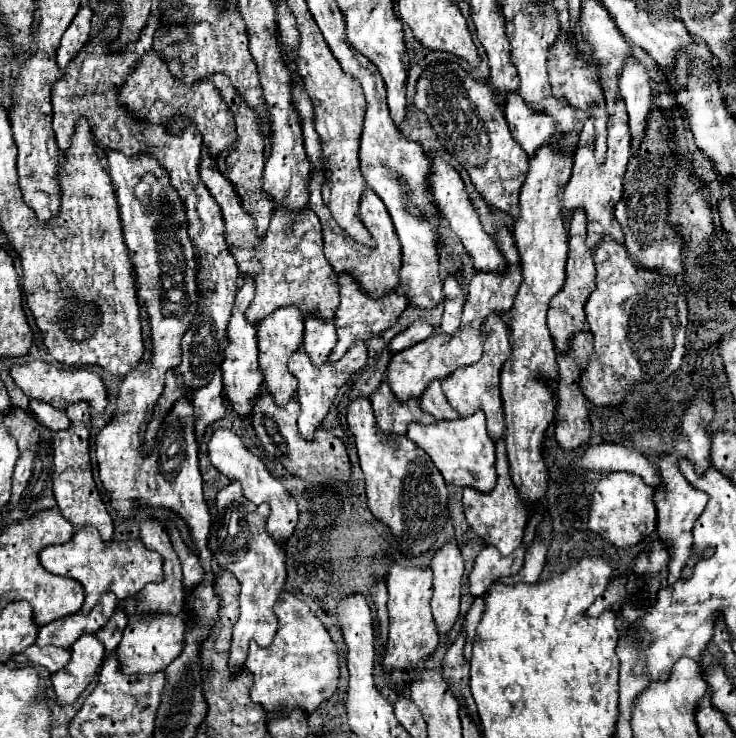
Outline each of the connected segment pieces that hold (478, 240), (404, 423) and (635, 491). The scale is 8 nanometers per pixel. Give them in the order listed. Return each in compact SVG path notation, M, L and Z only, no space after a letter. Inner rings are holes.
M442 160L434 162L434 176L430 176L430 190L434 194L434 204L438 204L438 210L442 210L442 218L446 218L450 222L450 228L456 232L456 236L462 240L466 252L470 254L474 268L476 270L504 270L506 262L504 258L498 254L498 248L494 246L494 240L490 234L484 232L478 214L464 190L464 182L460 178L460 174L448 166Z
M384 380L378 390L370 396L372 402L372 410L376 414L376 422L382 430L386 432L400 432L406 434L406 428L410 422L422 422L422 424L430 424L434 422L434 416L424 412L420 408L418 398L408 398L406 402L398 400L394 396L394 392L390 390L388 382Z
M612 472L606 474L594 490L588 528L600 534L604 540L616 544L618 548L634 548L654 532L656 526L654 492L656 490L636 474L612 474Z

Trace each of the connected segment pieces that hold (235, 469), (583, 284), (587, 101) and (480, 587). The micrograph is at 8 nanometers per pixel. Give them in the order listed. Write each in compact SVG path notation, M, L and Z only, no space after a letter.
M218 428L212 432L210 436L210 442L208 442L208 456L210 456L210 462L212 466L222 472L224 476L228 476L230 480L238 480L242 482L242 488L244 488L244 494L250 502L256 502L256 504L262 504L262 502L268 502L272 512L268 516L268 530L274 538L278 540L286 540L292 532L294 532L294 526L298 522L298 508L296 508L296 502L292 498L292 494L282 486L282 482L278 478L274 478L264 462L254 456L242 442L240 436L236 436L232 430L228 428Z
M578 208L572 212L570 220L570 250L568 250L568 262L566 262L566 282L562 290L552 298L550 310L548 310L548 328L552 332L552 338L556 342L558 350L566 350L566 342L572 334L580 332L584 328L584 304L588 296L596 288L596 268L594 268L594 258L592 250L586 246L586 214L584 210Z
M552 50L548 76L550 76L552 90L560 98L564 98L568 104L572 104L576 108L588 110L590 116L596 120L596 158L600 162L606 154L606 118L608 118L608 114L606 114L606 110L602 110L602 90L598 90L598 82L594 82L594 70L590 70L590 66L586 66L586 62L582 58L574 56L572 50Z
M520 544L510 556L502 556L496 546L484 546L470 572L470 594L482 596L494 580L516 574L524 564L524 552L524 544Z

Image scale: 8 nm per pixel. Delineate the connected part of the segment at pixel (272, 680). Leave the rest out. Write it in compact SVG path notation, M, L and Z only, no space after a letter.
M282 590L274 612L278 621L274 642L268 648L260 648L256 642L250 642L246 656L246 668L254 674L250 698L268 712L280 708L290 710L296 706L312 712L322 700L328 700L336 692L340 678L340 658L336 644L332 642L324 624L294 594Z

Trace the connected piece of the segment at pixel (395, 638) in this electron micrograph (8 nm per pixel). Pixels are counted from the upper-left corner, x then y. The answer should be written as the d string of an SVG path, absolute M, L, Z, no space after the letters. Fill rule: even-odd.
M392 562L388 578L388 614L390 632L386 644L386 666L406 670L414 668L422 658L432 654L440 642L440 634L430 610L432 598L432 570L430 566L398 566Z

